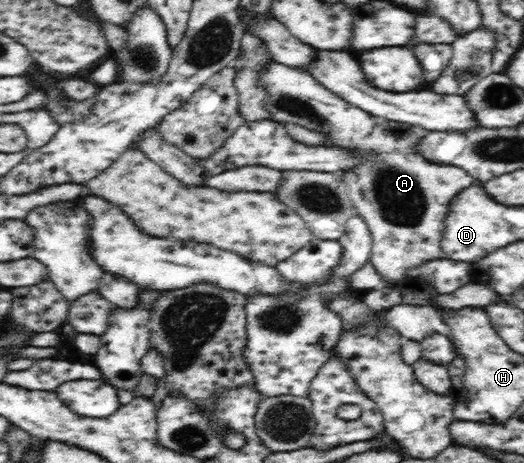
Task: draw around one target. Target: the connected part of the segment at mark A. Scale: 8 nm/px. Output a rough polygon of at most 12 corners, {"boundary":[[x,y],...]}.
{"boundary":[[272,61],[270,119],[364,154],[342,172],[369,263],[403,304],[436,308],[409,269],[444,259],[450,203],[474,179],[386,121]]}

